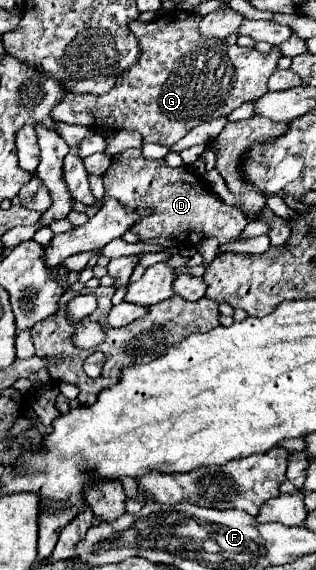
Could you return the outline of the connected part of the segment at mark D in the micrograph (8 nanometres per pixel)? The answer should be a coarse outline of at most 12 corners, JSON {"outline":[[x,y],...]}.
{"outline":[[122,150],[102,176],[108,196],[154,212],[142,240],[222,244],[248,224],[188,166]]}

